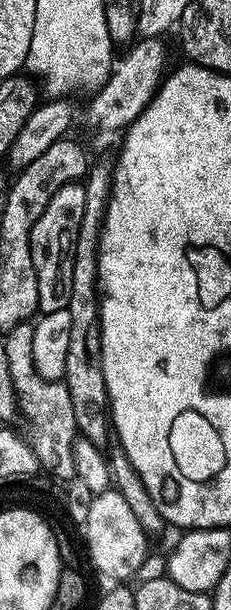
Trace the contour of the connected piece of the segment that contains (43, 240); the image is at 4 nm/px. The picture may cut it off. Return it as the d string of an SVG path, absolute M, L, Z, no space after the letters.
M74 181L63 185L63 189L51 197L47 209L43 209L39 221L35 221L31 229L29 244L31 261L35 261L35 277L39 281L37 310L41 315L68 307L71 301L71 269L75 265L75 249L86 197L84 182Z

